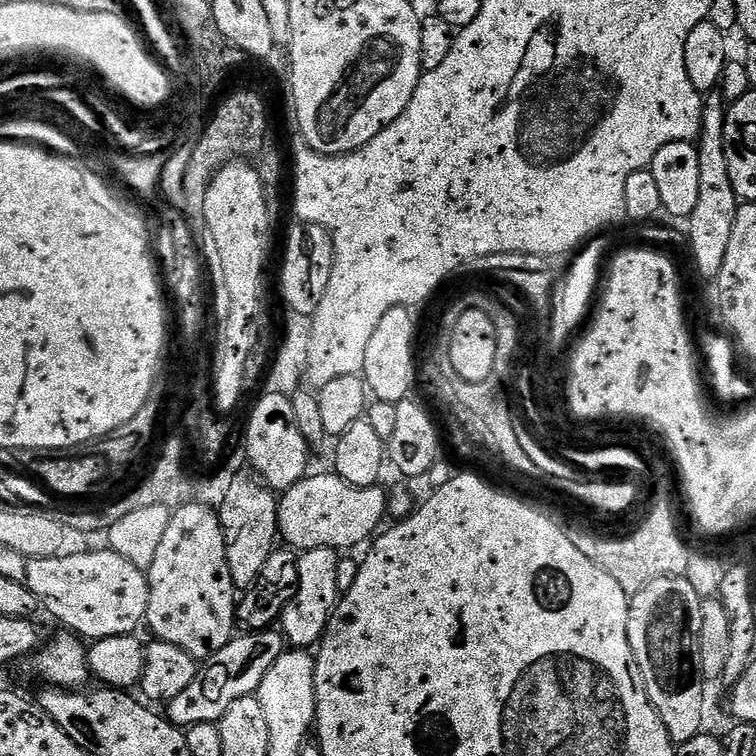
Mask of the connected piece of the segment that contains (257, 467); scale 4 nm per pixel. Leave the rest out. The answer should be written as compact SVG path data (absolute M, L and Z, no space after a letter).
M269 390L263 394L264 397L252 408L252 417L248 420L248 433L244 436L244 448L248 451L249 462L252 463L250 465L251 471L259 476L273 492L282 494L290 486L303 480L309 471L308 454L310 454L310 447L307 439L302 436L302 432L298 428L291 395L272 393Z

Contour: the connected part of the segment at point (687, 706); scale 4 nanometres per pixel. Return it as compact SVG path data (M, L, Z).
M663 576L651 580L645 588L631 593L628 605L628 637L630 650L634 650L634 658L638 662L638 670L644 679L646 694L658 714L662 718L662 726L666 726L666 734L670 734L673 744L679 746L690 742L699 735L704 724L704 683L706 677L702 666L702 614L705 601L690 586L684 576Z

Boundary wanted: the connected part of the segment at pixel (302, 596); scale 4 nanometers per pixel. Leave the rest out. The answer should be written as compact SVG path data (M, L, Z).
M315 548L299 557L298 594L287 604L280 617L280 628L285 641L295 649L306 650L315 647L327 632L332 613L339 603L338 564L339 551L334 548Z

